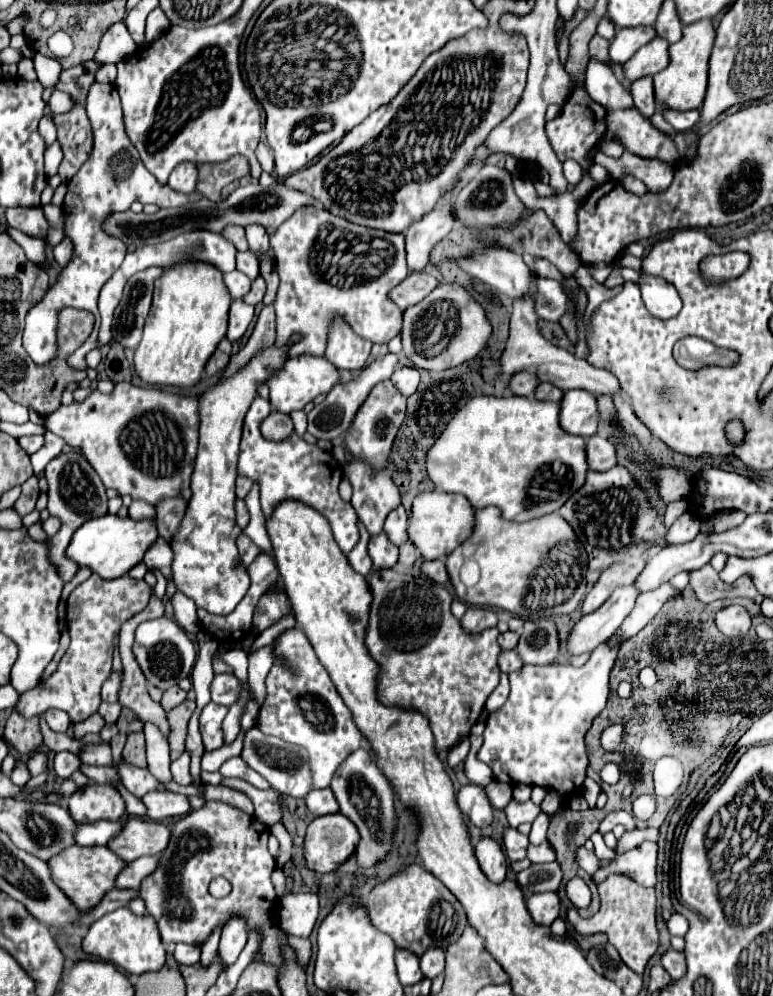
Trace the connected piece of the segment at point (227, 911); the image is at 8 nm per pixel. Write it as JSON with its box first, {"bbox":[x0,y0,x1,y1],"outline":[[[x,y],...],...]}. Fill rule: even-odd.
{"bbox":[139,801,311,967],"outline":[[[205,801],[205,805],[197,811],[189,811],[185,817],[181,817],[173,827],[171,827],[171,839],[167,849],[159,855],[159,867],[147,875],[147,879],[143,879],[141,887],[139,887],[139,895],[145,901],[147,913],[157,921],[159,927],[159,935],[165,943],[191,943],[191,945],[201,945],[211,929],[219,923],[225,923],[231,915],[245,915],[249,919],[249,929],[253,927],[263,927],[265,939],[261,943],[261,949],[257,951],[255,957],[279,967],[279,945],[281,941],[287,941],[291,947],[295,947],[297,951],[297,959],[299,963],[307,965],[309,955],[311,955],[311,943],[309,939],[299,939],[299,937],[287,937],[283,939],[283,933],[279,931],[279,925],[273,923],[273,909],[277,903],[277,893],[273,889],[271,883],[271,873],[275,869],[275,859],[267,849],[267,837],[269,837],[269,829],[259,823],[253,815],[247,815],[245,811],[227,805],[223,801]],[[215,877],[225,877],[231,883],[231,893],[229,897],[223,899],[213,899],[209,895],[209,883]]]}

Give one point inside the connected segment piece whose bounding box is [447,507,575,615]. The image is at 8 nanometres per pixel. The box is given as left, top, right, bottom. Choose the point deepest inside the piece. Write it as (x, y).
(507, 552)

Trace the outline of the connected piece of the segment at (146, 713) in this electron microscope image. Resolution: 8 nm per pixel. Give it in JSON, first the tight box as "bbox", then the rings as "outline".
{"bbox":[119,595,169,735],"outline":[[[153,595],[151,601],[147,603],[147,607],[145,607],[139,615],[133,615],[133,617],[131,617],[127,623],[123,623],[123,627],[121,627],[121,633],[119,633],[119,653],[121,653],[121,661],[123,661],[123,685],[121,685],[121,693],[119,693],[119,703],[121,703],[123,707],[131,709],[143,723],[153,723],[153,725],[159,727],[159,731],[161,731],[163,735],[169,735],[167,715],[165,715],[165,711],[161,709],[161,705],[155,703],[155,701],[149,697],[149,693],[147,693],[147,679],[145,679],[145,675],[143,675],[143,671],[141,671],[139,663],[135,661],[133,651],[131,651],[137,625],[143,623],[143,621],[147,621],[147,619],[157,619],[157,617],[161,617],[161,615],[163,615],[163,601]]]}

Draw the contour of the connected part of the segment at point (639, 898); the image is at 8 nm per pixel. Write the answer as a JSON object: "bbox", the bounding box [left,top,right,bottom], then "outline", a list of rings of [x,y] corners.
{"bbox":[567,875,659,975],"outline":[[[611,875],[605,883],[599,885],[599,897],[601,897],[601,907],[589,922],[586,922],[578,910],[572,907],[567,910],[568,923],[582,935],[593,935],[597,931],[605,933],[609,943],[619,951],[623,963],[641,975],[649,957],[657,951],[659,943],[657,925],[655,925],[655,907],[657,907],[655,889],[641,887],[625,875]]]}

